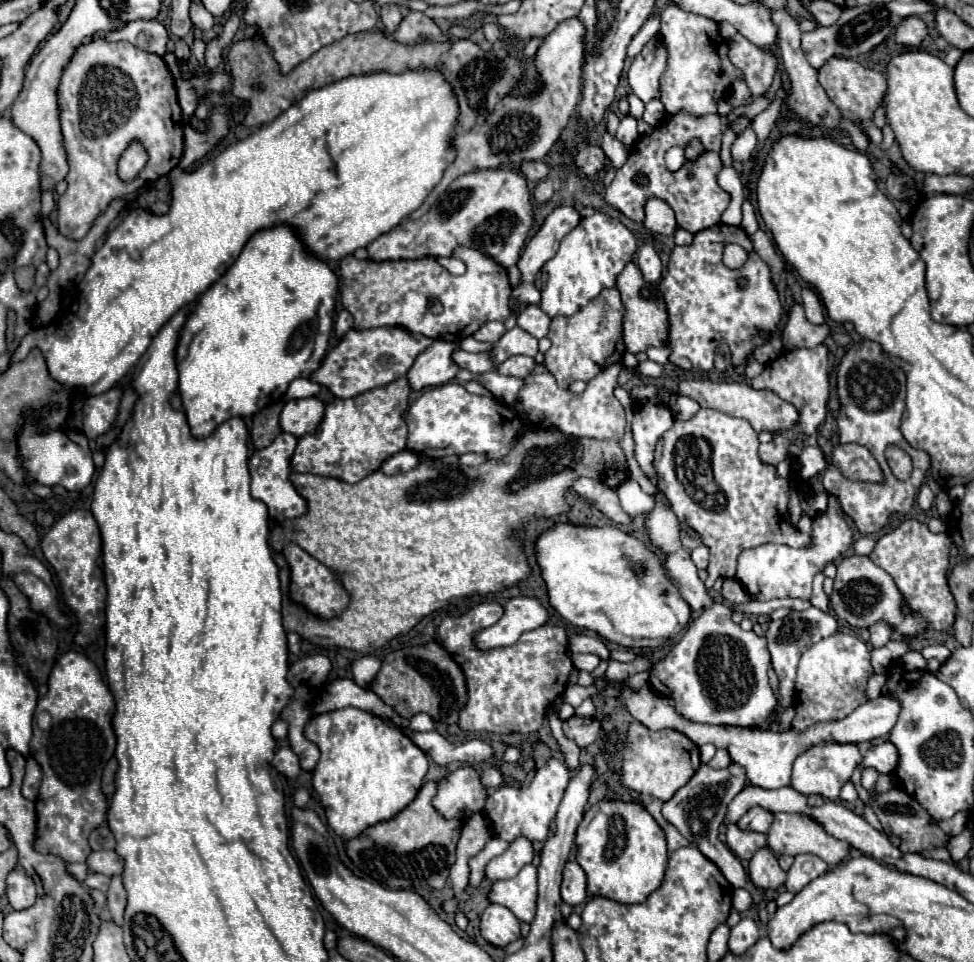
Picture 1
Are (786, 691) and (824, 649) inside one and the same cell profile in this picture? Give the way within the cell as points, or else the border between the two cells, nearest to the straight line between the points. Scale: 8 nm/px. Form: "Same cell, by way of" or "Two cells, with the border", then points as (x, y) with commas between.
Two cells, with the border (795, 698), (795, 680), (801, 656), (819, 640), (836, 634), (838, 629)

